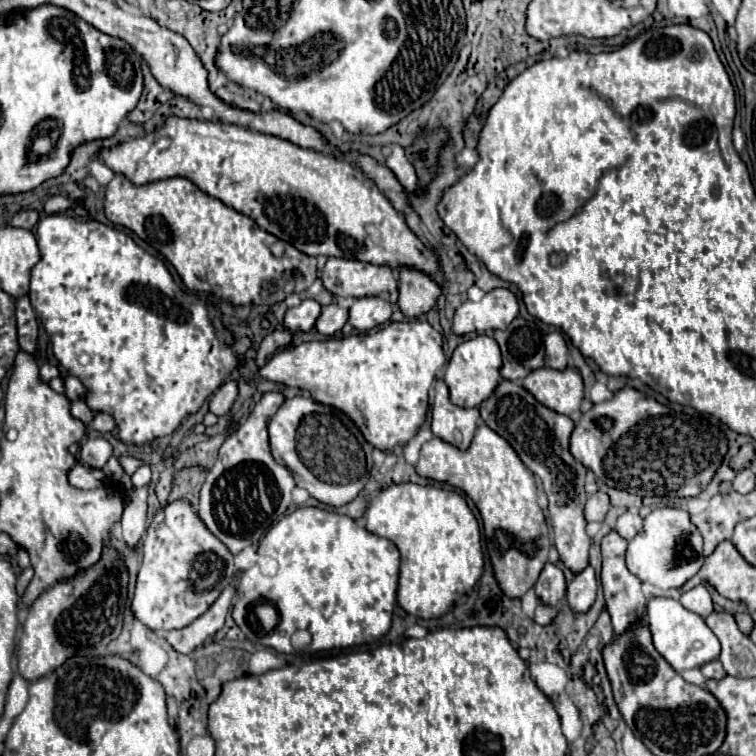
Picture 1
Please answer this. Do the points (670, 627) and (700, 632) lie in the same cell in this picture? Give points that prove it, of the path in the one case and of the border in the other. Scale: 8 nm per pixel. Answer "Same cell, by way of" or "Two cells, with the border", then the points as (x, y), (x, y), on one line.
Same cell, by way of (684, 615)

